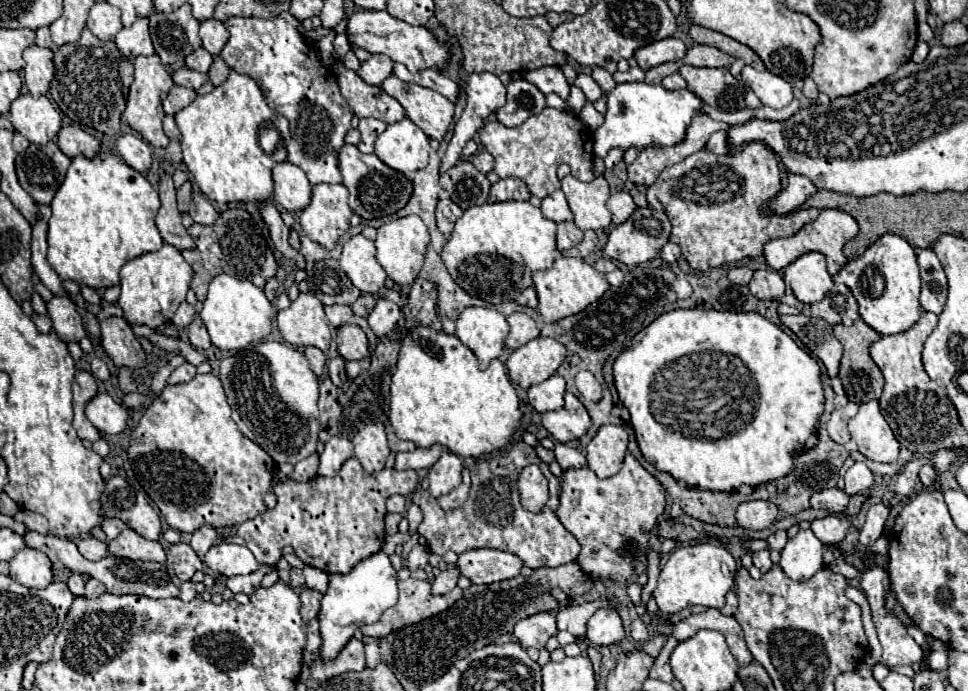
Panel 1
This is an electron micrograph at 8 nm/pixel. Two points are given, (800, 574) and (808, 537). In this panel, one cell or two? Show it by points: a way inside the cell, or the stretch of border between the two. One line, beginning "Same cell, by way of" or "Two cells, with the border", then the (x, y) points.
Same cell, by way of (808, 556)

